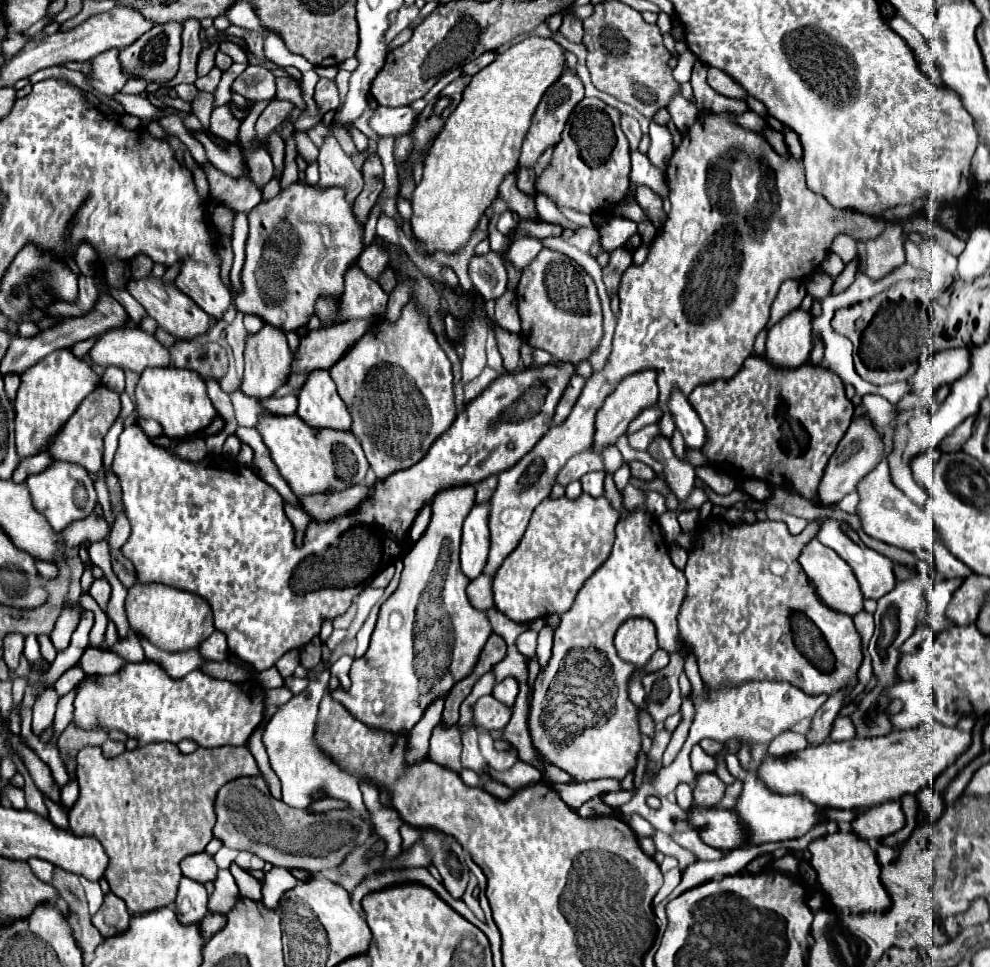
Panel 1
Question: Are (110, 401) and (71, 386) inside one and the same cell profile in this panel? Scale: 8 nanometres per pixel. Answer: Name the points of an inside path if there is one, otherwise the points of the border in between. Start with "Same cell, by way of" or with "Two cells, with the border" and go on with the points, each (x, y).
Two cells, with the border (45, 450), (48, 442), (52, 439), (53, 433), (60, 430), (67, 422), (67, 419), (74, 414), (76, 408), (80, 406), (82, 400), (101, 383)

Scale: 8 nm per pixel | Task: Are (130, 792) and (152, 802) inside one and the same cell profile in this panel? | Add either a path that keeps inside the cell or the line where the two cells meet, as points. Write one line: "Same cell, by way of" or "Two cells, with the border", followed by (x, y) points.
Same cell, by way of (140, 800)

